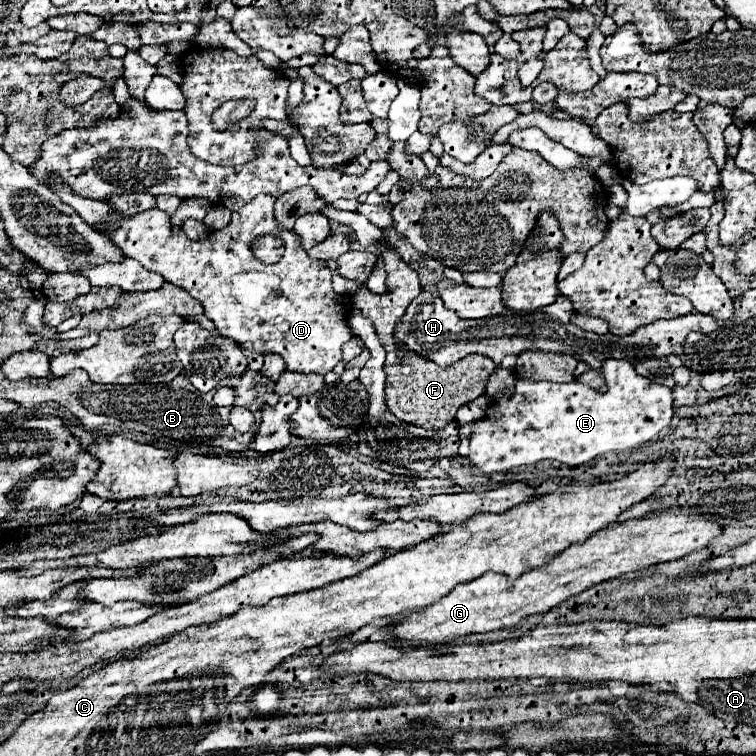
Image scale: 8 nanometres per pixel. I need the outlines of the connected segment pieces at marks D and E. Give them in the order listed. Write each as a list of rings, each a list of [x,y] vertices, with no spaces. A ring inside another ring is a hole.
[[[49,175],[41,183],[65,205],[71,205],[85,223],[101,229],[125,257],[139,261],[149,271],[157,271],[169,283],[201,301],[205,315],[215,323],[219,335],[231,337],[245,349],[263,355],[279,353],[289,371],[325,375],[341,361],[341,347],[351,339],[347,322],[351,300],[348,295],[333,291],[331,271],[325,261],[311,259],[293,231],[277,227],[273,219],[275,197],[257,195],[231,215],[227,227],[211,231],[205,239],[191,241],[159,209],[123,217],[109,203],[77,195],[59,175]],[[261,235],[277,235],[285,241],[285,253],[275,265],[265,265],[253,255],[253,241]]]
[[[627,359],[603,365],[605,393],[577,381],[517,381],[511,397],[493,399],[487,415],[475,423],[469,459],[483,473],[555,459],[569,467],[583,465],[609,451],[629,451],[657,437],[673,419],[673,391],[643,377]]]

